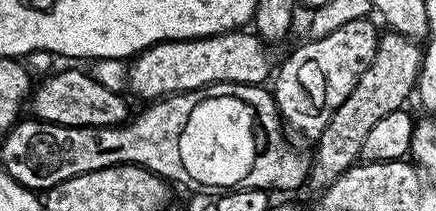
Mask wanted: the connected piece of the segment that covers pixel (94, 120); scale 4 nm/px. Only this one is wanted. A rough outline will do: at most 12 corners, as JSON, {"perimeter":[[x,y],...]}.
{"perimeter":[[87,70],[49,74],[31,114],[63,127],[128,122],[121,92]]}

